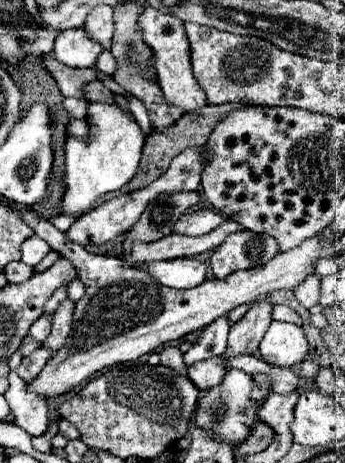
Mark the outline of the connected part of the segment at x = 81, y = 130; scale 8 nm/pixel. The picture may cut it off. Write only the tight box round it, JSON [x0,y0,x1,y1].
[67,119,87,139]

